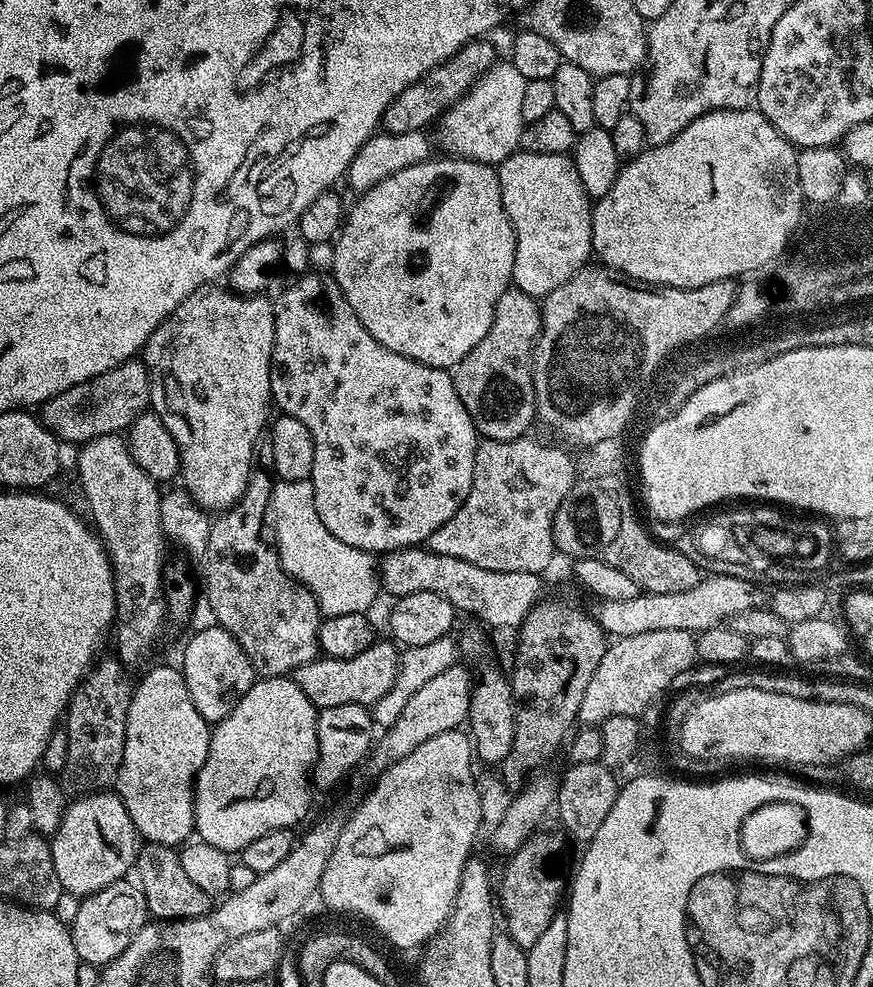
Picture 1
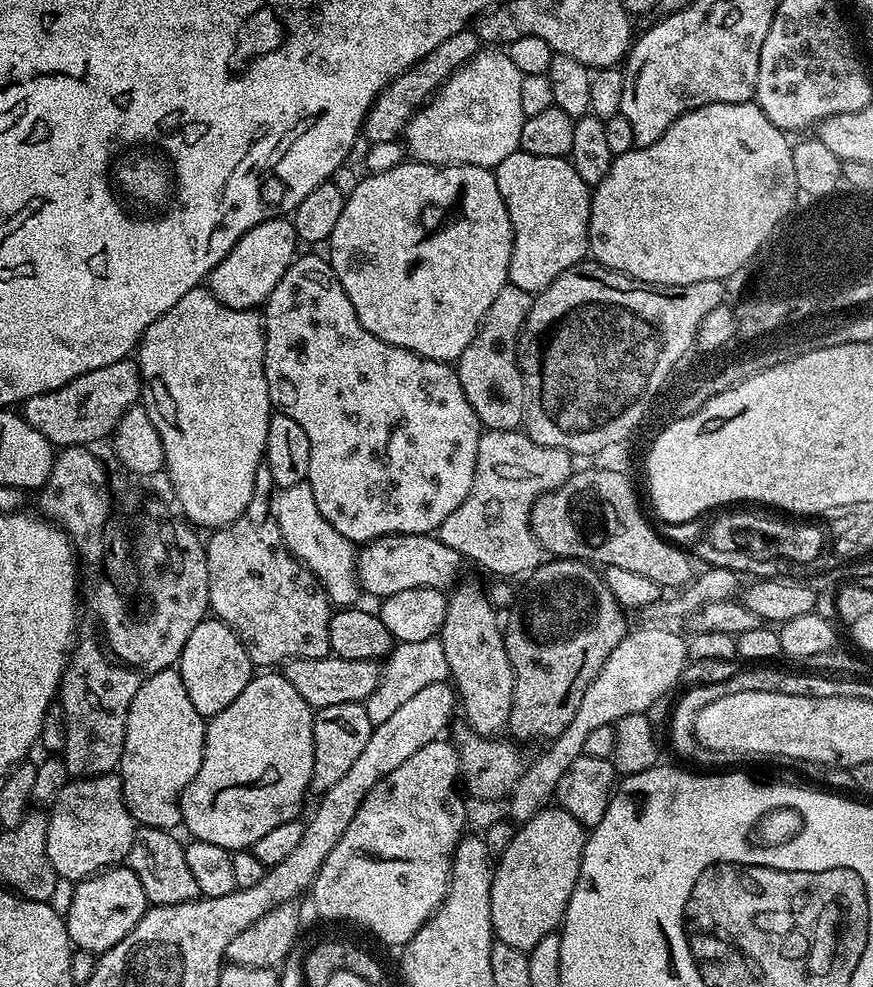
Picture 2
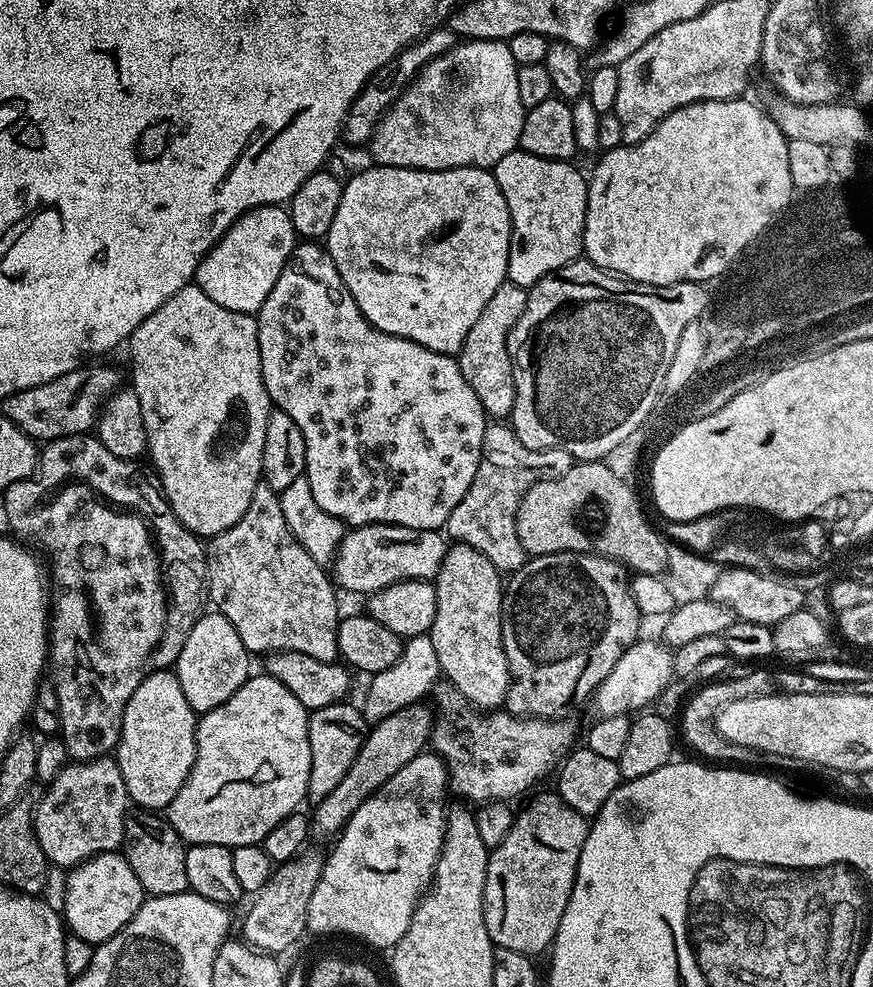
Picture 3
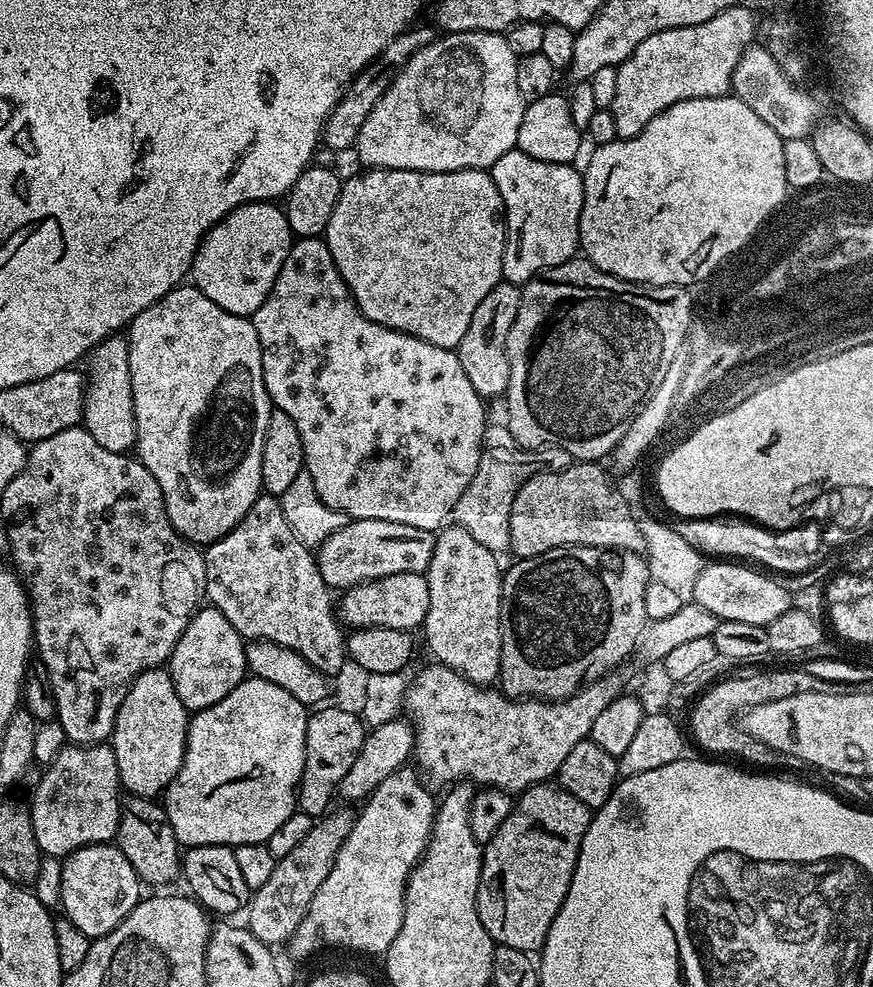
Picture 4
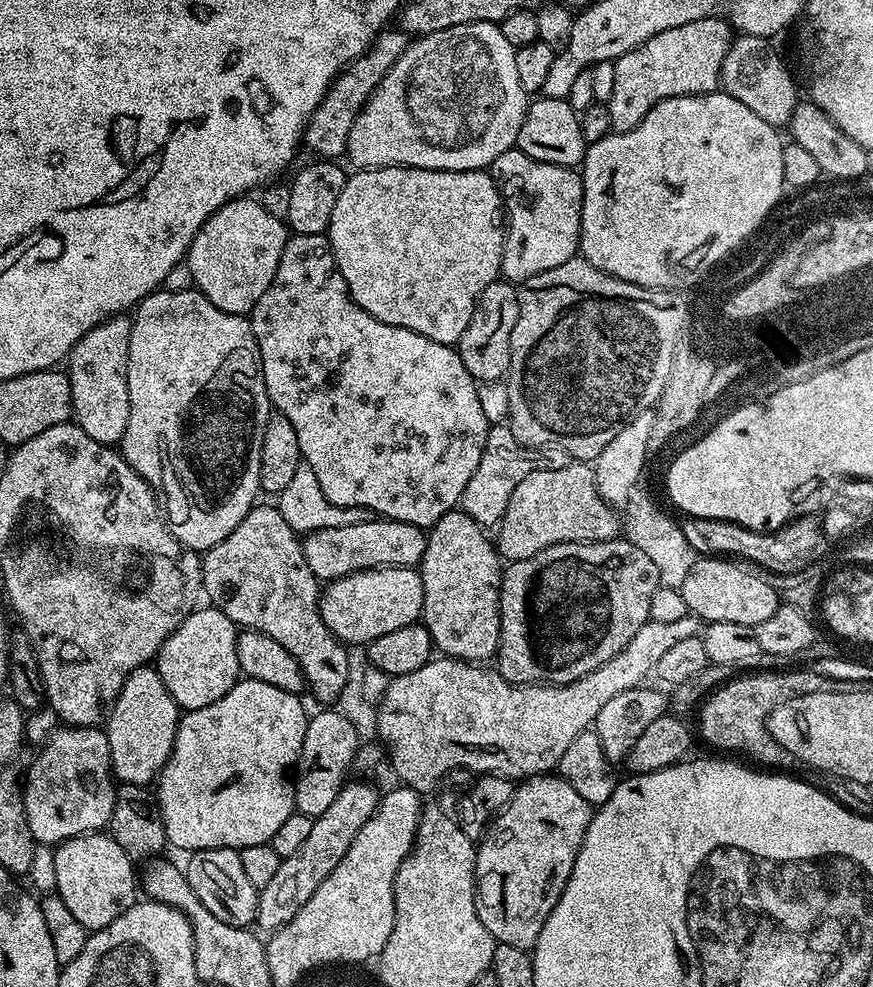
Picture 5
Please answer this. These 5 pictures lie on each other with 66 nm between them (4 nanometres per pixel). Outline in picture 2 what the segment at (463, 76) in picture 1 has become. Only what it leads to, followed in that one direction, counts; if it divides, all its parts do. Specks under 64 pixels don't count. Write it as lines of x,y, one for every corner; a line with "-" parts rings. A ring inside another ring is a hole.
475,31
459,32
446,38
446,42
442,42
442,46
438,46
438,50
426,54
426,58
422,58
417,64
410,66
399,78
391,80
378,94
378,98
372,103
366,114
362,129
363,139
365,141
368,139
369,145
390,142
391,140
399,141
413,114
419,108
424,107
435,96
440,85
445,84
448,77
481,51
481,48
482,41

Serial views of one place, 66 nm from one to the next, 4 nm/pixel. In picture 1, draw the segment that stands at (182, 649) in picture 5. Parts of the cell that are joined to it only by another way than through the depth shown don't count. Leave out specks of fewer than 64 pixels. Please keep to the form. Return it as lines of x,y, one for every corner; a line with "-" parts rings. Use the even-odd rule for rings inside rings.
211,626
196,632
188,640
184,648
184,664
182,671
186,690
190,690
190,698
194,706
198,706
198,714
208,721
209,725
219,724
230,710
250,690
250,686
257,679
257,672
252,669
248,655
238,646
238,642
225,628

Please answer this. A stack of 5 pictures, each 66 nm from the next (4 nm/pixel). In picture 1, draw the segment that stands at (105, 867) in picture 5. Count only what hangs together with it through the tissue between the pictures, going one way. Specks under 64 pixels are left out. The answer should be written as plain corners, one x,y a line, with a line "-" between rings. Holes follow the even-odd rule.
128,878
119,880
81,899
78,918
74,918
70,931
74,950
83,963
103,966
118,958
118,954
122,954
122,950
130,946
134,933
149,923
144,892
130,881

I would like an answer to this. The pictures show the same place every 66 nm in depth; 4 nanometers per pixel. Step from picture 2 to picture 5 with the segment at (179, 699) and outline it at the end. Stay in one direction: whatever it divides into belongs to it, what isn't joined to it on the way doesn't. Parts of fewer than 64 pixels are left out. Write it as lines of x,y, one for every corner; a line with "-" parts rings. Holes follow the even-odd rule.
155,667
135,668
129,674
106,721
112,774
120,784
148,786
159,777
172,753
181,715

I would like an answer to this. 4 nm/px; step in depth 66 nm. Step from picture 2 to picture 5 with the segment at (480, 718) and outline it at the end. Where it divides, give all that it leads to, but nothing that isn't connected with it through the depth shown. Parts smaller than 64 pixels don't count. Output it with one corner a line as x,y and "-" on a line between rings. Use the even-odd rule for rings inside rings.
463,510
442,514
438,522
427,529
426,554
422,554
418,571
424,587
422,623
428,629
433,645
445,657
469,662
488,662
497,655
500,646
500,577
502,557
485,529

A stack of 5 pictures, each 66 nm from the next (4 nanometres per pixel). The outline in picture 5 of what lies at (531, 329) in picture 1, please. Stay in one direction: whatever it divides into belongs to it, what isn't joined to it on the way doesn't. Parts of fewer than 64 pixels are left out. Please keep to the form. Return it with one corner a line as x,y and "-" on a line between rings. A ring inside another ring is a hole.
498,278
478,298
474,314
470,314
470,326
462,330
458,351
466,370
473,380
503,381
508,375
510,366
510,334
518,322
518,288
515,283

